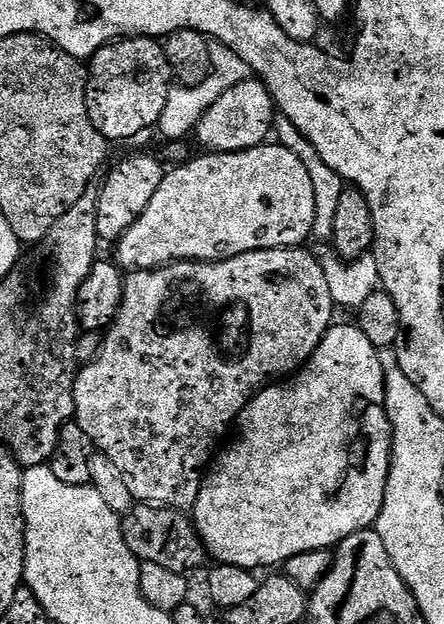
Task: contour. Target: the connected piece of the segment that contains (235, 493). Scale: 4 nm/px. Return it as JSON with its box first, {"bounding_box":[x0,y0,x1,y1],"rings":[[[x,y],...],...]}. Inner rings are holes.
{"bounding_box":[190,323,392,569],"rings":[[[339,323],[329,327],[318,349],[314,349],[307,363],[291,378],[265,387],[249,401],[246,409],[242,409],[242,413],[236,418],[230,442],[215,456],[210,470],[205,474],[204,484],[198,493],[198,501],[190,508],[190,515],[195,522],[196,532],[204,543],[205,552],[211,558],[213,555],[217,564],[238,565],[249,569],[261,569],[260,567],[276,569],[290,557],[298,557],[298,553],[335,548],[346,537],[369,530],[380,515],[392,464],[392,426],[386,413],[386,389],[380,351],[370,341],[370,337],[362,333],[359,325],[352,324],[351,327],[348,323]]]}

